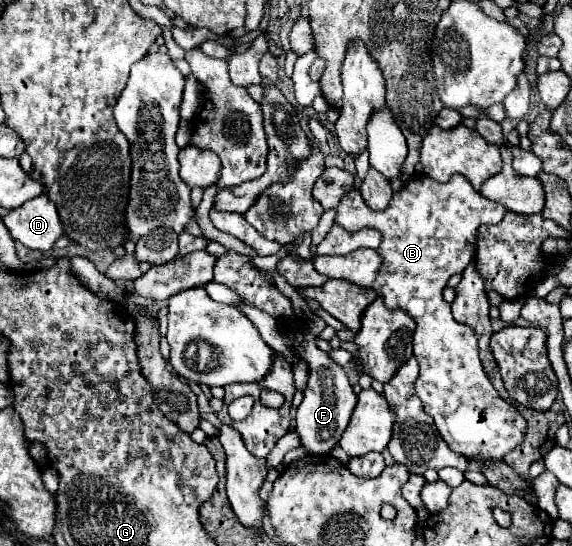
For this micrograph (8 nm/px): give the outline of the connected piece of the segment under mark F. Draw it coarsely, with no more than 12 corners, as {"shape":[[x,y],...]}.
{"shape":[[313,334],[293,342],[309,366],[295,430],[307,452],[341,440],[357,396]]}

